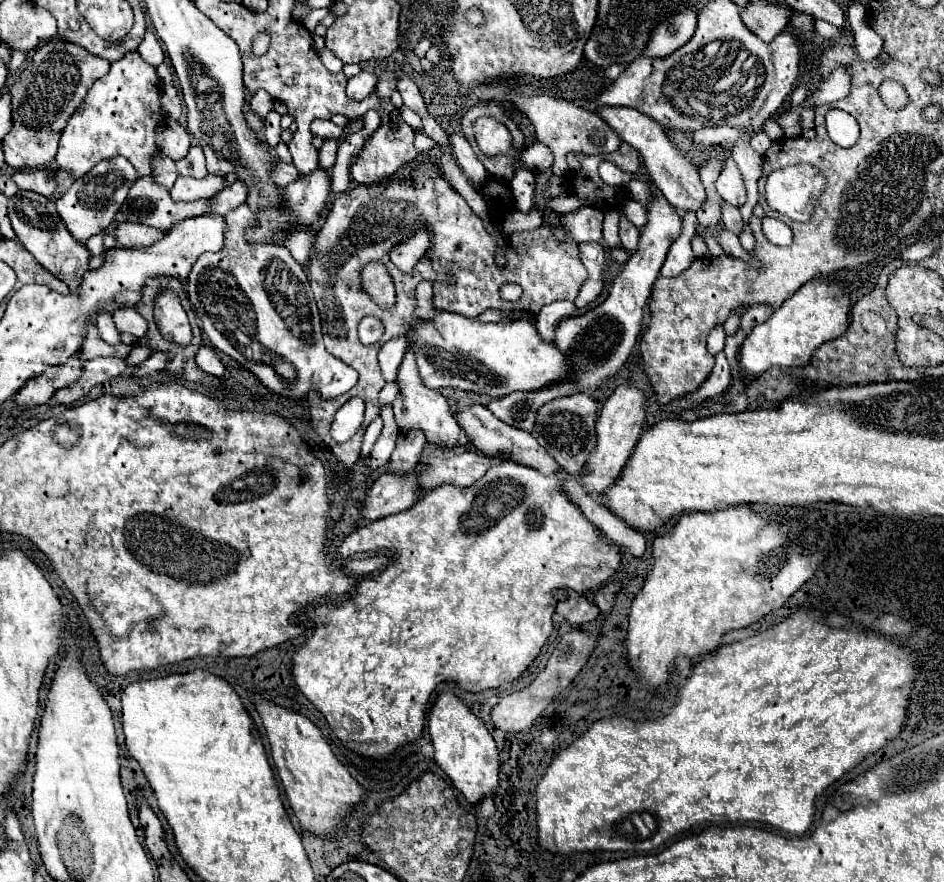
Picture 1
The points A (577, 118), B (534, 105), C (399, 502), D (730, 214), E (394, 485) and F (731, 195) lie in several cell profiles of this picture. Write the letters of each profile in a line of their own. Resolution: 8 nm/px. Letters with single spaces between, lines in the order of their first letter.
A B
C E
D
F

